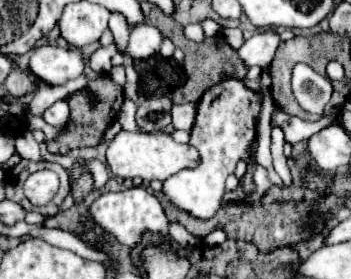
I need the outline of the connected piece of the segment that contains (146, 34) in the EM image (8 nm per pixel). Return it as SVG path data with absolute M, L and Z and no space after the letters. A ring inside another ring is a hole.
M150 23L132 29L128 55L132 59L148 59L152 55L160 53L160 45L164 41L164 35Z

